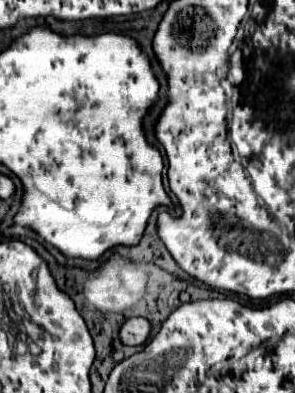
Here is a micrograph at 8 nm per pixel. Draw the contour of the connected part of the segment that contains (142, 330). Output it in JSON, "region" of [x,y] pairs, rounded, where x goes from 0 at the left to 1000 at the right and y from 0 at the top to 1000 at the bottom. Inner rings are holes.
{"region":[[[437,809],[403,840],[403,865],[410,875],[431,875],[431,880],[478,880],[505,860],[505,845],[512,845],[505,814]]]}

